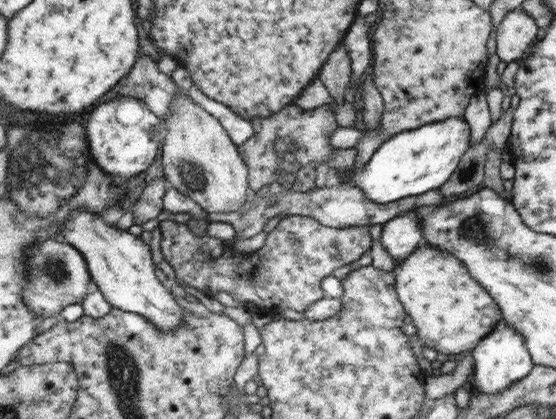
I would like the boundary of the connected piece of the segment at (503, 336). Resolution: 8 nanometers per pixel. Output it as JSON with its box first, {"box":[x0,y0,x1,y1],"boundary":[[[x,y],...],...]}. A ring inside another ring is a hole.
{"box":[469,324,534,395],"boundary":[[[504,324],[498,325],[487,337],[479,341],[479,345],[469,352],[474,361],[474,366],[472,367],[472,375],[474,377],[472,392],[481,395],[495,395],[510,383],[527,375],[534,366],[525,347],[522,333]]]}

